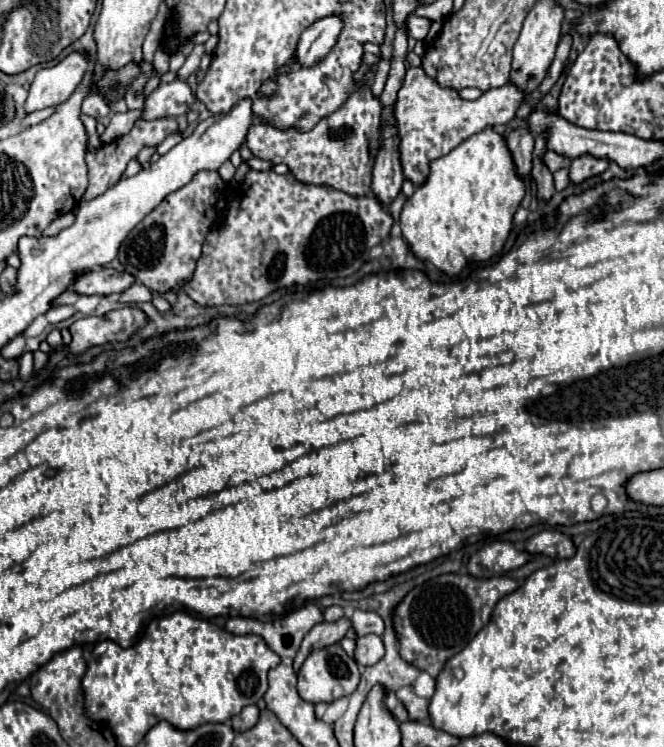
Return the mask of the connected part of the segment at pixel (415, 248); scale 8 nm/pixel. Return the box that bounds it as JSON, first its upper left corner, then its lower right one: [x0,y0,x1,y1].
[399,127,525,275]

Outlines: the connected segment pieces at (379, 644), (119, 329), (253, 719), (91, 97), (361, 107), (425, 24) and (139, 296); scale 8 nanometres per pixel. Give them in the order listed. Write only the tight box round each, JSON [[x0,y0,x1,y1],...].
[[355,635,385,665],[71,309,147,355],[231,705,259,731],[81,91,111,119],[247,73,381,197],[407,15,431,39],[121,283,153,303]]

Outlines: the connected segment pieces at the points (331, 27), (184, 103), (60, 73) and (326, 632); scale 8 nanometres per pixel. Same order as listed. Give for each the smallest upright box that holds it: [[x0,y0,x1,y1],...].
[[295,15,343,67],[141,79,195,121],[25,53,89,113],[293,617,351,671]]

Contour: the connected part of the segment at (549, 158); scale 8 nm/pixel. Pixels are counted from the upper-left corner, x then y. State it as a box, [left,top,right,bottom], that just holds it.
[543,151,571,171]

